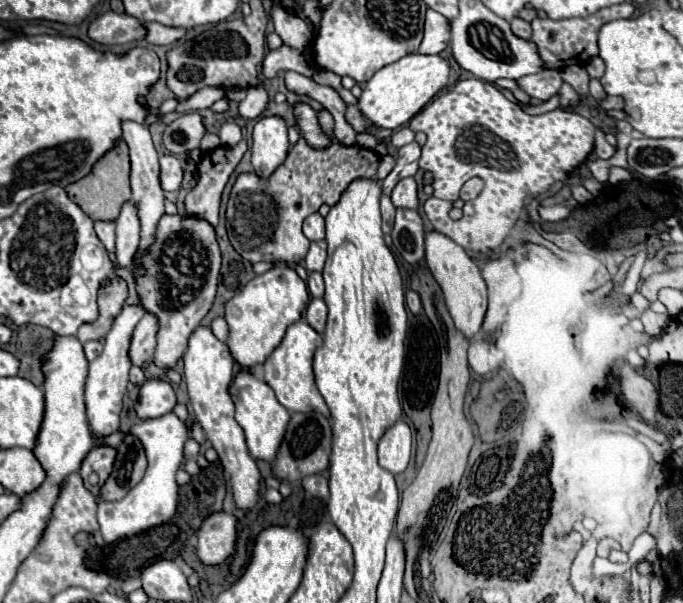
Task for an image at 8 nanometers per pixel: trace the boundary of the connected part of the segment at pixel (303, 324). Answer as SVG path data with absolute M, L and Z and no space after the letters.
M298 320L286 330L284 340L262 364L262 370L264 370L264 380L276 392L278 402L286 406L290 412L320 412L322 416L330 418L328 406L314 384L314 372L312 372L312 358L318 344L322 344L322 336L312 326L308 326L306 320Z

